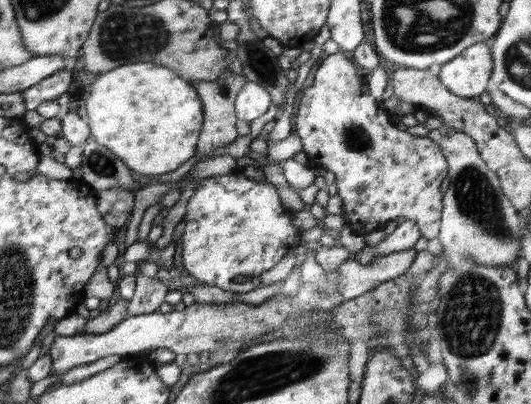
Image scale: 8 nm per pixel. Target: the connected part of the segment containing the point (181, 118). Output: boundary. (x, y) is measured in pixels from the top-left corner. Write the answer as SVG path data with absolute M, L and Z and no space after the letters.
M132 63L102 72L85 105L92 137L108 146L133 171L156 177L186 163L199 143L204 105L196 89L175 70L156 63Z

